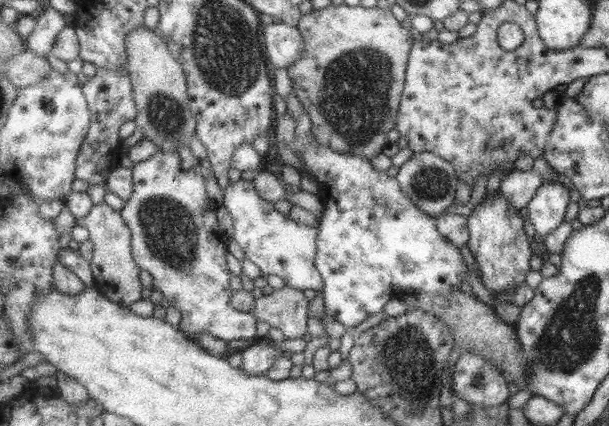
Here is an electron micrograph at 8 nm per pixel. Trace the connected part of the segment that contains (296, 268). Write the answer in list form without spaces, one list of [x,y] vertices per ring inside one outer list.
[[[238,179],[229,182],[224,192],[222,206],[228,211],[233,232],[231,238],[240,247],[244,258],[252,261],[262,275],[278,275],[288,287],[320,290],[322,279],[314,267],[314,254],[317,227],[306,226],[294,222],[288,215],[274,210],[273,203],[258,195],[255,184],[251,180]]]

